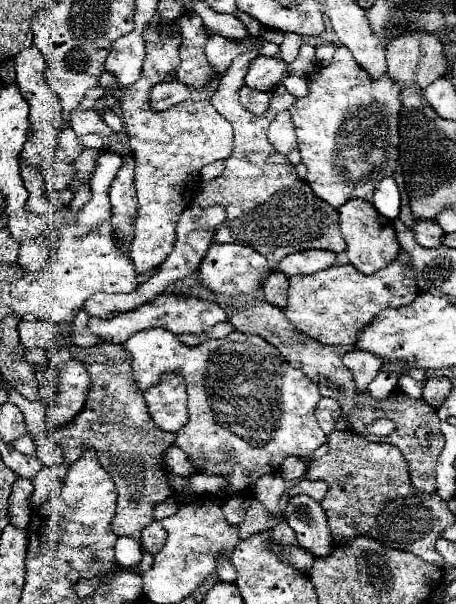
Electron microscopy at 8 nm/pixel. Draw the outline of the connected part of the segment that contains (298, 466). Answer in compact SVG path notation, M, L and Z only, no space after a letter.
M291 456L291 458L287 458L283 462L283 466L279 468L279 474L285 480L299 480L299 478L303 478L305 468L307 468L307 462L305 460L299 460L297 456Z

